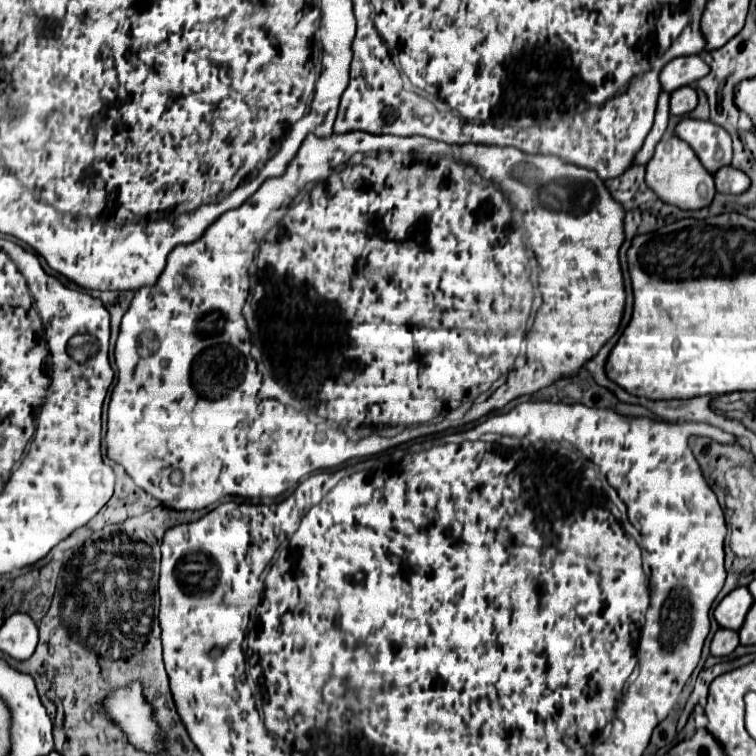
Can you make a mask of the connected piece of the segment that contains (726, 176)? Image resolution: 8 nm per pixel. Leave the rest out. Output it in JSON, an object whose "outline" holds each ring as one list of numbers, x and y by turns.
{"outline":[[731,165,713,173,713,179,719,193,743,193,749,187,749,177]]}

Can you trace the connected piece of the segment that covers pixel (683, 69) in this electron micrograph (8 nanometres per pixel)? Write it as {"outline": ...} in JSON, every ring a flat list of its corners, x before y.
{"outline":[[699,55,677,57,665,65,661,71,661,87,667,93,673,93,679,87,695,85,701,77,709,73,709,65]]}

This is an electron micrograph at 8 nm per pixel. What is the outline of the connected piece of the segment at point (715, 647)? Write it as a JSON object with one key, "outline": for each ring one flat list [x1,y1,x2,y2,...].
{"outline":[[719,629,711,641,711,655,713,657,725,657,735,651,739,645,739,633,729,629]]}

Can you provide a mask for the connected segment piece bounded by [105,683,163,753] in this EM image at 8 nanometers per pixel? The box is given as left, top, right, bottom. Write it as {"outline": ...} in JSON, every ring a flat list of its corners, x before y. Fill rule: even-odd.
{"outline":[[139,683,115,689,105,699,105,709,107,715,127,733,129,743,133,743,137,749,147,753,159,753,163,749,159,729,151,721,153,709,145,703]]}

